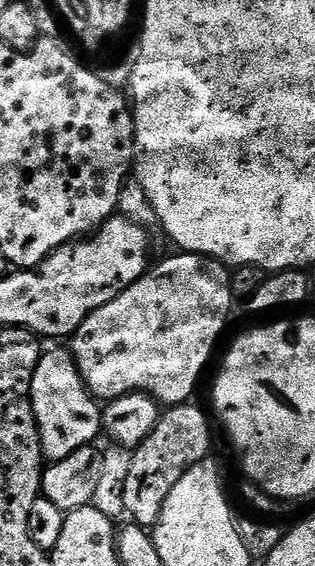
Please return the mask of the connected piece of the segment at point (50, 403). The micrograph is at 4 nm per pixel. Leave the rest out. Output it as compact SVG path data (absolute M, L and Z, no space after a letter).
M67 348L52 349L43 354L34 371L32 380L32 410L36 416L36 430L40 433L40 450L44 452L49 462L66 459L66 455L74 455L74 451L87 449L92 440L102 433L102 409L97 398L88 391L87 385L80 378L76 361Z

